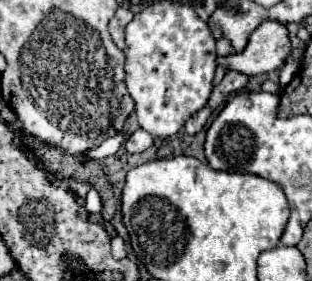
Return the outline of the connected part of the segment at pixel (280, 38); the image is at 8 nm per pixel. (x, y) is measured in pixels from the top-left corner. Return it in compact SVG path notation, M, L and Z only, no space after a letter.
M264 21L258 29L252 31L248 45L240 53L222 55L216 59L216 65L226 71L238 71L248 77L270 73L284 65L290 55L288 29L276 21Z

